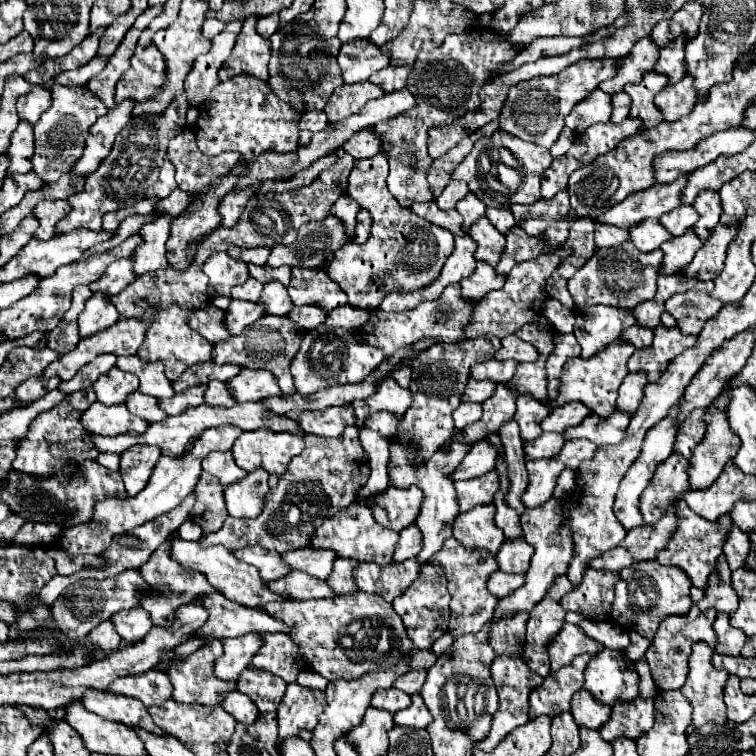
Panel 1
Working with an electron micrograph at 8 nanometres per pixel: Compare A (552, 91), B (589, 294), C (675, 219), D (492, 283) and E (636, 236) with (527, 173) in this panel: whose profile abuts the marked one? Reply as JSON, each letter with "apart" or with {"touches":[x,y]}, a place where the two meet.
{"A":{"touches":[523,139]},"B":"apart","C":"apart","D":"apart","E":"apart"}

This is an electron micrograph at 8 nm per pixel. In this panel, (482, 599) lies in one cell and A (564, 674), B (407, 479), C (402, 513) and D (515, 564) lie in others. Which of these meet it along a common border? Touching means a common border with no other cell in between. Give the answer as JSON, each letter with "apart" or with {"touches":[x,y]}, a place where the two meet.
{"A":"apart","B":{"touches":[440,549]},"C":"apart","D":{"touches":[497,562]}}

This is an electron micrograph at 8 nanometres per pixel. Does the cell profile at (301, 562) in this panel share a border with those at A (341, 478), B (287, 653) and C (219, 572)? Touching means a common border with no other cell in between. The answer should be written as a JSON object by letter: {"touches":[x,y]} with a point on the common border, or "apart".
{"A":{"touches":[295,548]},"B":"apart","C":"apart"}

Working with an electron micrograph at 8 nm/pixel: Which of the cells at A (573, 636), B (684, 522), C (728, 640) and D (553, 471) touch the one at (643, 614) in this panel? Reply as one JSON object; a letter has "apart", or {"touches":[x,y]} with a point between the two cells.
{"A":"apart","B":{"touches":[677,567]},"C":"apart","D":"apart"}

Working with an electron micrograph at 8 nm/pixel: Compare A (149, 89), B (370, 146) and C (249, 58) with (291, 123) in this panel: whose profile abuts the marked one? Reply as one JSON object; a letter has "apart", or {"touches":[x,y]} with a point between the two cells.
{"A":"apart","B":"apart","C":{"touches":[251,75]}}

